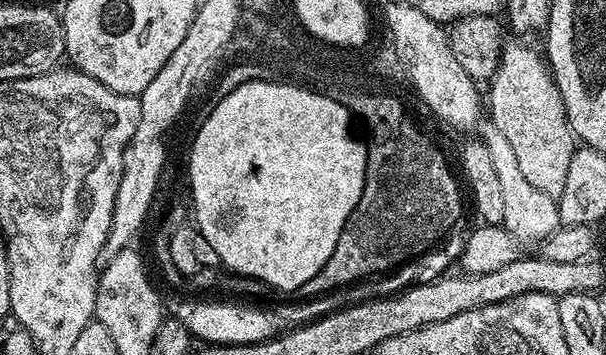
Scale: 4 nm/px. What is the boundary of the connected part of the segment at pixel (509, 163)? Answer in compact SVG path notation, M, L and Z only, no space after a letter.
M486 126L480 136L488 146L488 155L492 157L496 175L500 177L500 187L504 197L504 218L501 227L507 228L519 242L525 242L525 240L545 241L560 226L557 199L536 190L536 186L530 185L524 179L524 174L516 159L516 153L512 151L508 138L504 138L504 134L500 130Z

